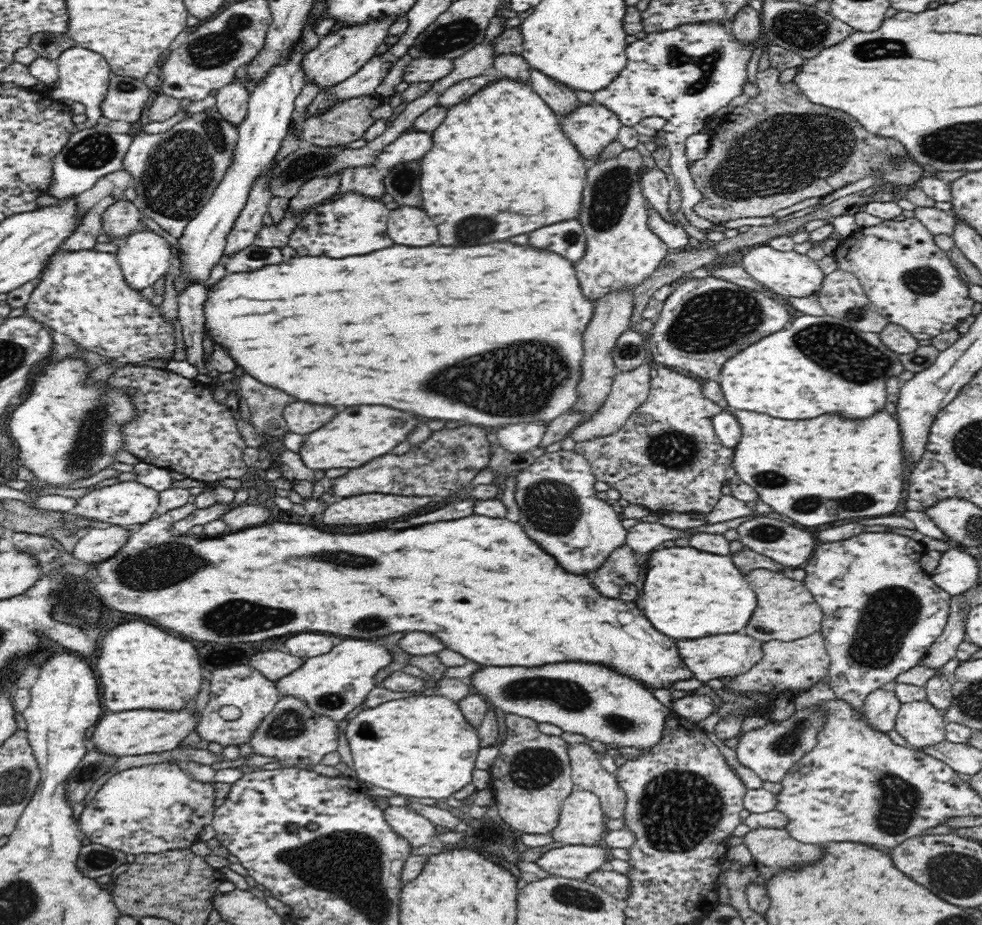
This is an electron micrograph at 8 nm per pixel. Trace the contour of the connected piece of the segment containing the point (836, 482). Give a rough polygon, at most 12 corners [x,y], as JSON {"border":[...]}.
{"border":[[735,412],[732,467],[812,527],[904,498],[899,423]]}

